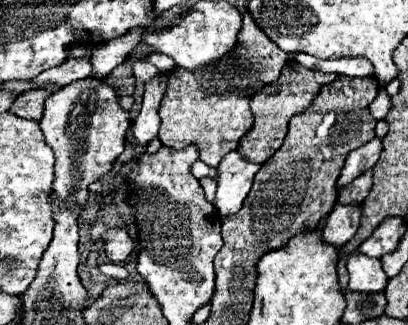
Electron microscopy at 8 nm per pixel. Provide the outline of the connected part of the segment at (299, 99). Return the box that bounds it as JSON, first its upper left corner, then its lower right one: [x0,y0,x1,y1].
[237,60,337,164]

